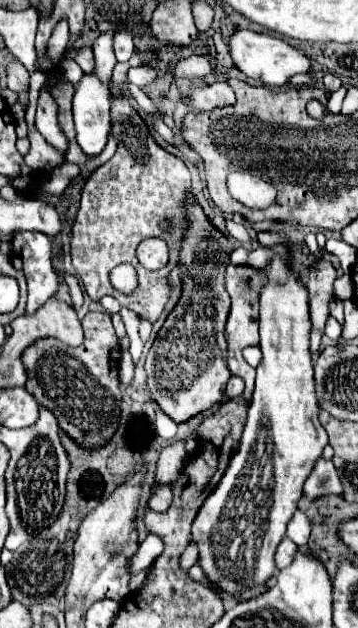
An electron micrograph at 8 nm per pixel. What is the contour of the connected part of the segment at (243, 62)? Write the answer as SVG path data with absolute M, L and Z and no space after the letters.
M241 29L231 37L231 57L237 69L241 69L247 77L263 81L267 85L275 85L275 87L289 83L289 79L297 73L309 73L313 69L313 61L301 49L291 47L283 39L255 33L249 29Z

